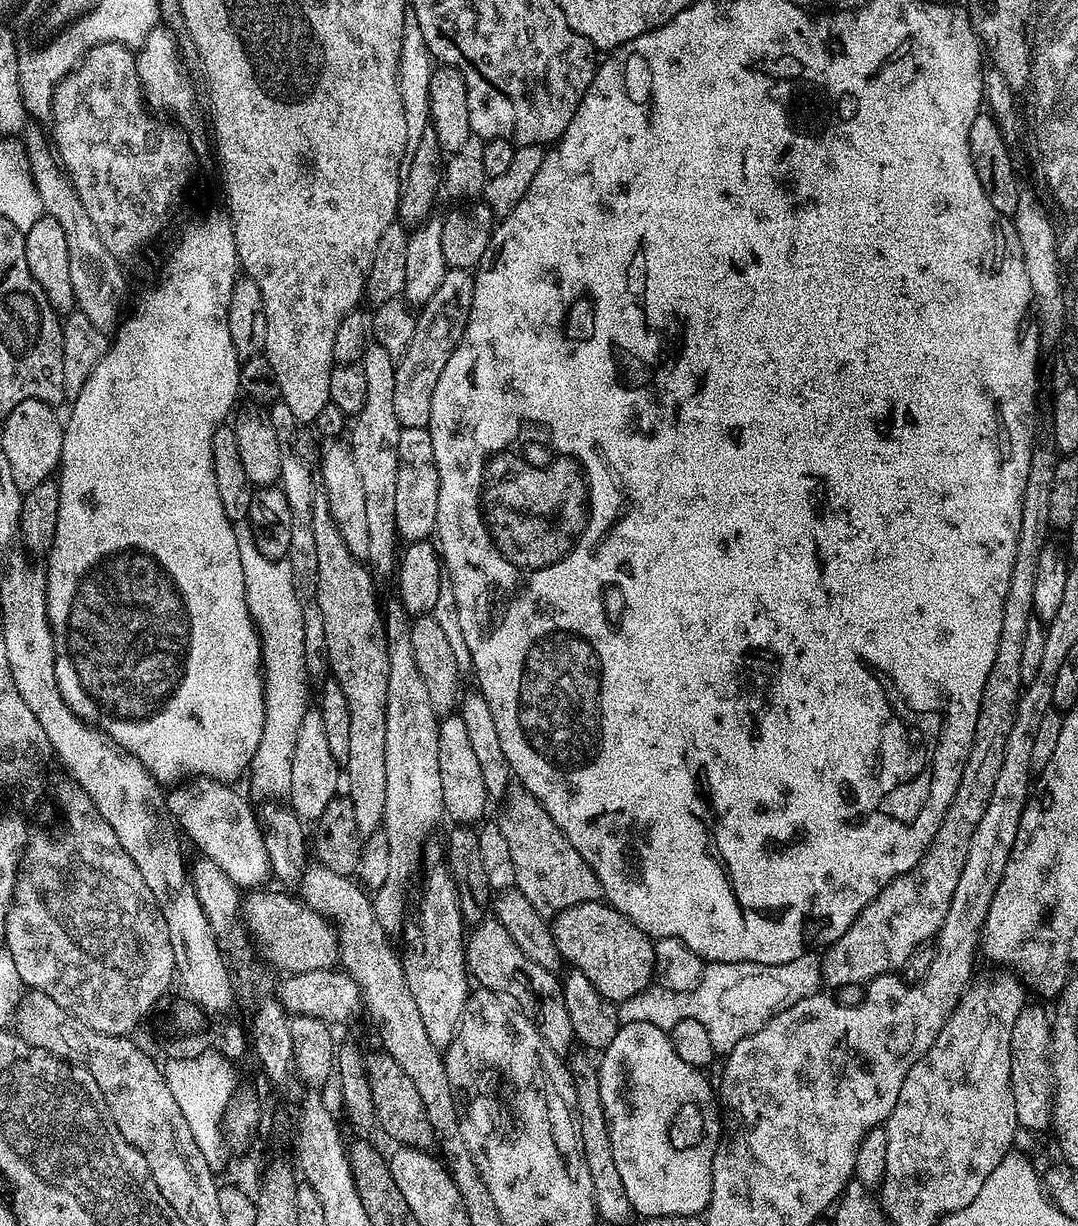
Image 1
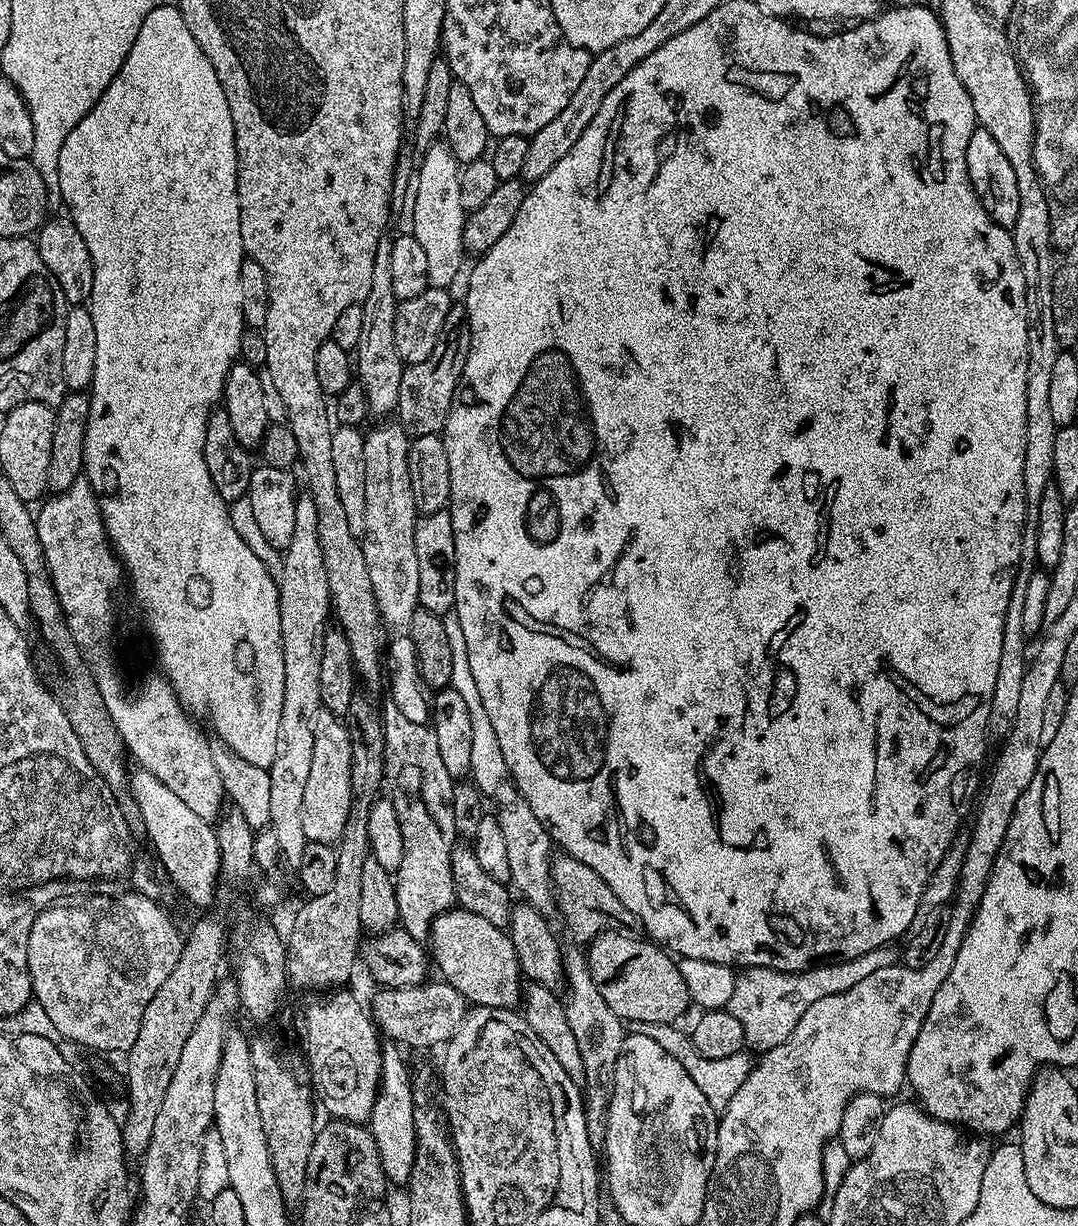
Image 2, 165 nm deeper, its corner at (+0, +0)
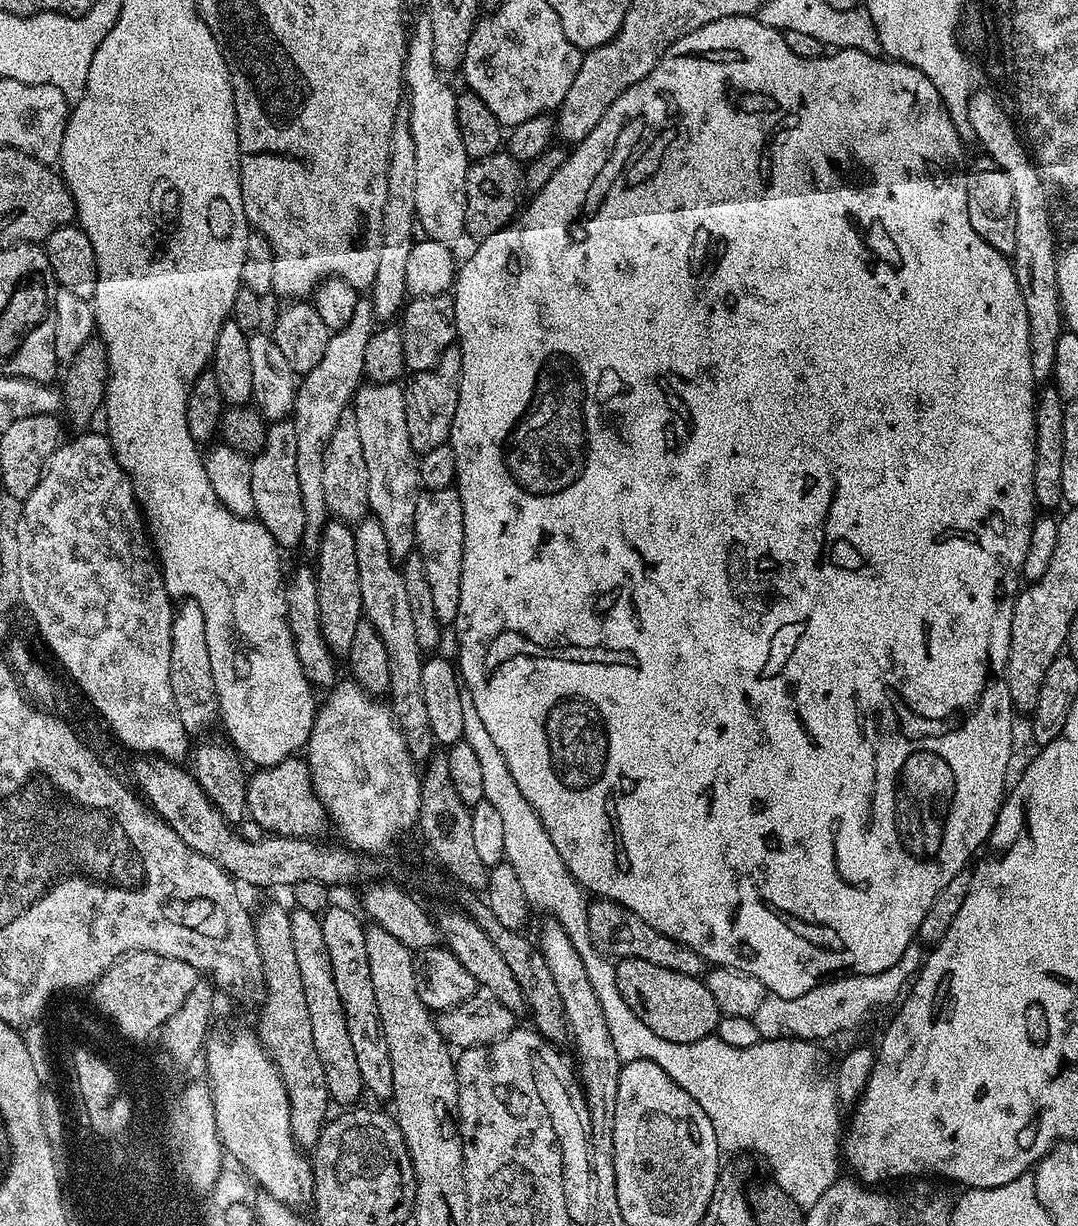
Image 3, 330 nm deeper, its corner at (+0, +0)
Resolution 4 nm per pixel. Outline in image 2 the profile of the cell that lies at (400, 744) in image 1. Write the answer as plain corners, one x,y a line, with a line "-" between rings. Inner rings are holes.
380,422
376,429
371,433
370,431
364,438
364,457
366,458
366,526
364,527
364,534
360,540
360,549
362,554
366,558
366,570
370,573
370,586
374,586
374,602
378,606
378,614
380,615
380,623
385,629
388,628
400,628
400,632
396,632
392,636
392,641
387,641
386,644
386,656
392,659
392,696
390,696
391,703
398,706
398,710
402,710
402,714
406,714
408,718
417,722
424,722
429,719
430,716
430,704
424,695
426,695
425,689
420,683
420,672
416,669
416,647
412,641
412,637
408,635
407,631
410,626
410,622
414,622
414,614
417,608
420,607
420,599
418,598
418,554
414,550
414,530
416,529
416,521
418,519
418,513
414,506
414,486
410,486
410,466
408,465
408,445
410,443
410,437
399,423
396,422

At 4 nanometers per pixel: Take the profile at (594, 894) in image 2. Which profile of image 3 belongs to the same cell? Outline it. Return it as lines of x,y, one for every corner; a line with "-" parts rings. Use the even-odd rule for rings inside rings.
596,898
588,905
588,925
590,926
590,942
609,958
638,958
646,962
654,962
654,966
666,966
666,970
678,970
678,974
703,977
706,972
706,961
690,946
680,944
654,930
638,914
626,910
613,900

